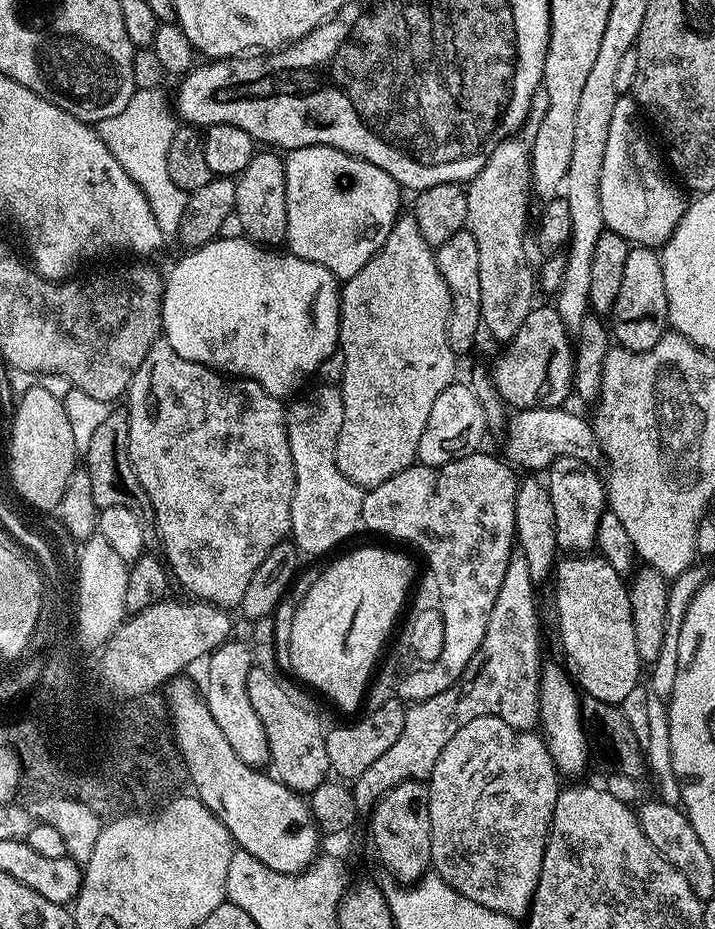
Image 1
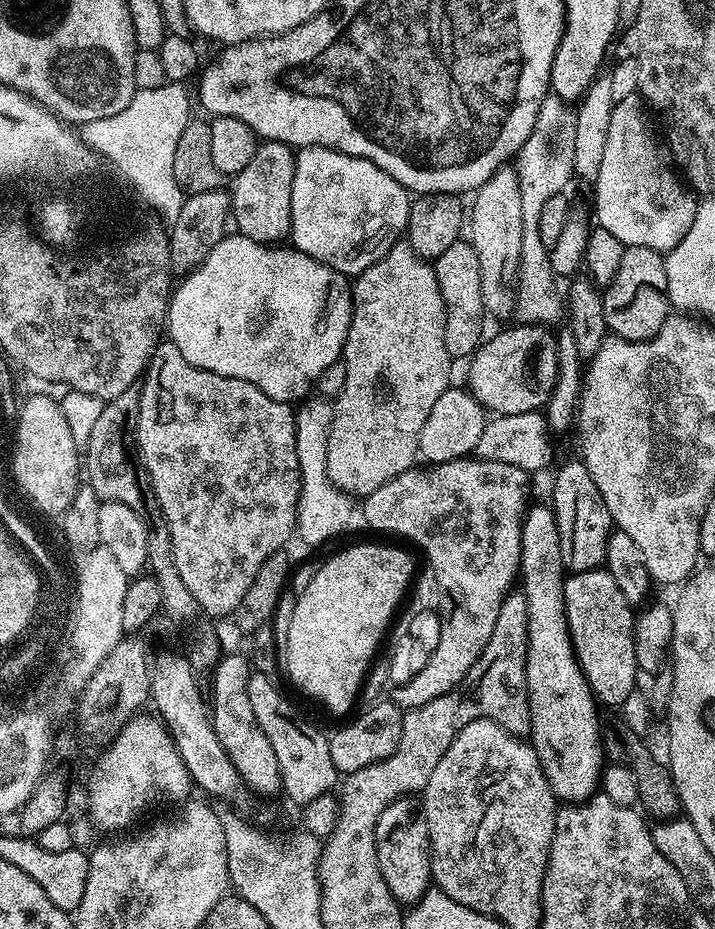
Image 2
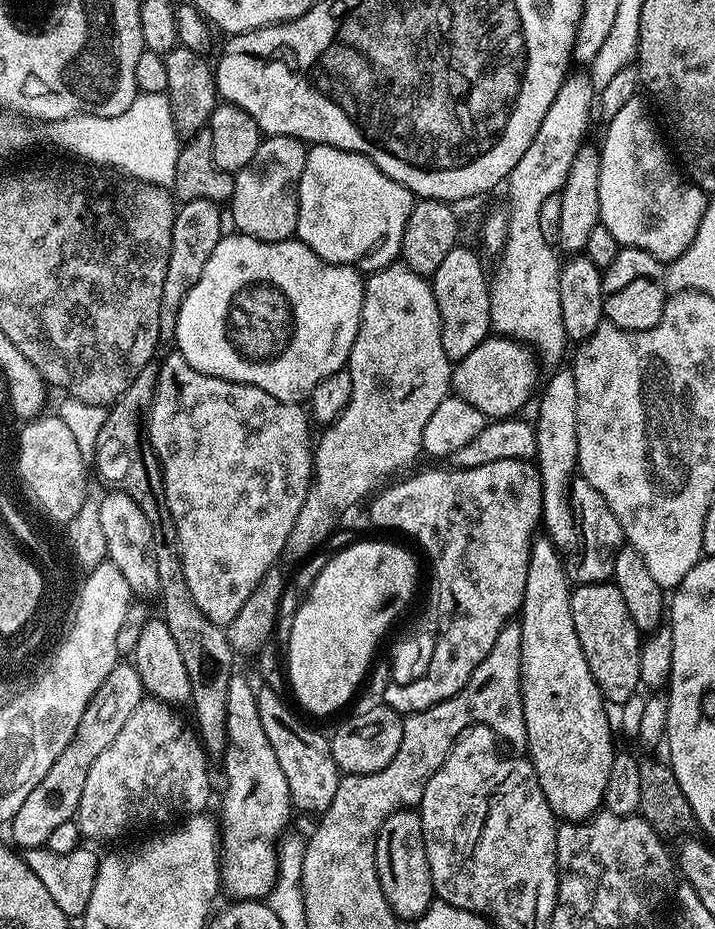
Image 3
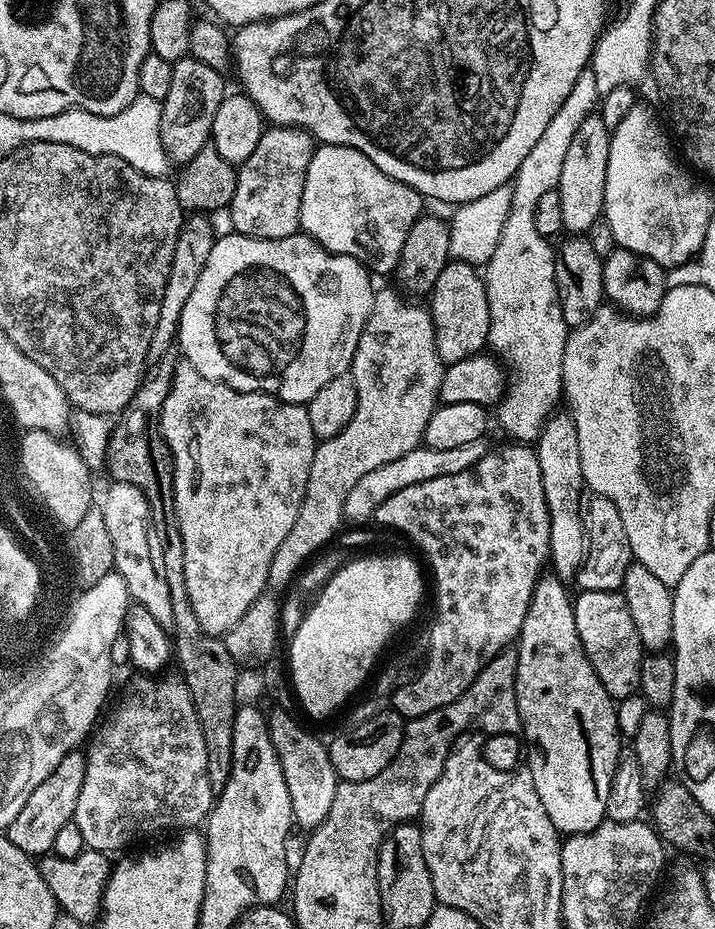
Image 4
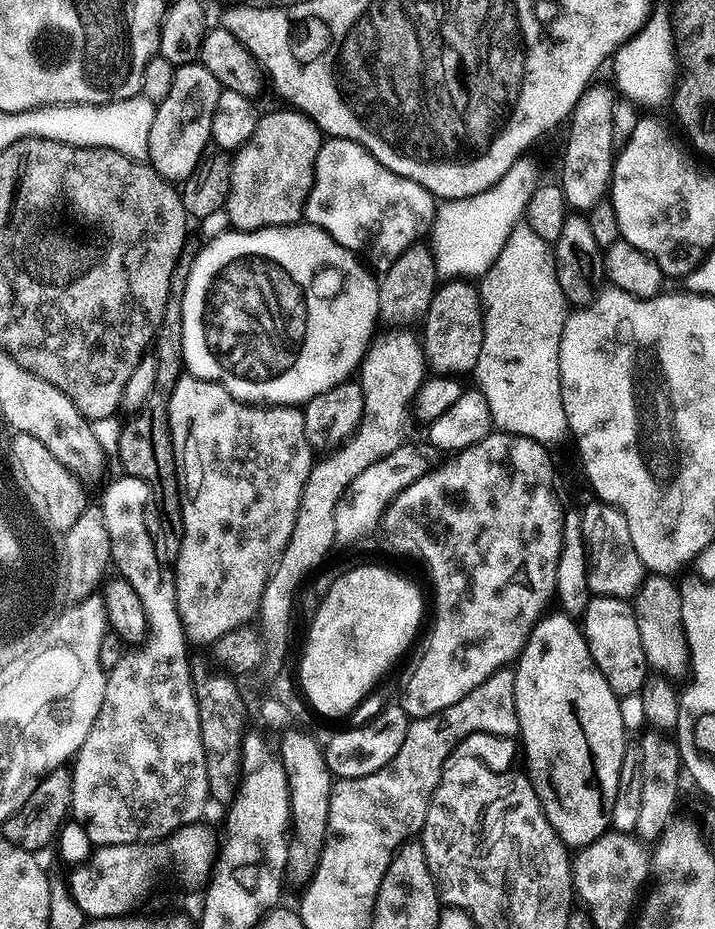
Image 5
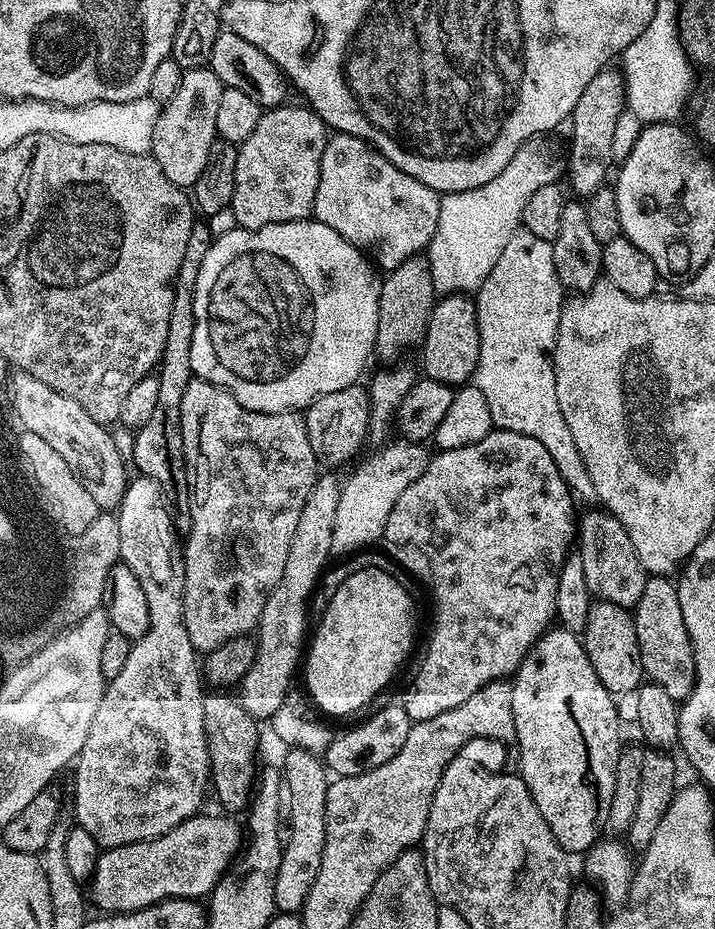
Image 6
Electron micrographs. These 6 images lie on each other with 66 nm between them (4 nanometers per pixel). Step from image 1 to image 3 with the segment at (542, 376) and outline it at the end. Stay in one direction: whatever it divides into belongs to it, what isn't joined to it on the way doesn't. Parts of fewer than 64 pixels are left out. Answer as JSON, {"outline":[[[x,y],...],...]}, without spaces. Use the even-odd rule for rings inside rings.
{"outline":[[[499,334],[489,335],[466,358],[455,361],[452,370],[451,391],[461,396],[474,410],[478,410],[489,421],[507,420],[515,417],[516,412],[528,399],[538,392],[536,383],[540,380],[540,368],[533,349],[519,340],[509,340]]]}

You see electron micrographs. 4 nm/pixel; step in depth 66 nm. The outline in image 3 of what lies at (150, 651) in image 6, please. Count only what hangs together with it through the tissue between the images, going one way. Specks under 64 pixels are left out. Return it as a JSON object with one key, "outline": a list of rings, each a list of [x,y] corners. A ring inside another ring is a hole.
{"outline":[[[108,490],[98,501],[99,521],[102,522],[103,536],[106,537],[107,559],[118,566],[118,570],[122,570],[122,578],[126,578],[137,597],[155,597],[160,590],[158,562],[154,558],[154,530],[146,514],[142,514],[134,498],[119,490]],[[155,698],[141,700],[134,714],[126,718],[122,730],[118,730],[114,742],[110,742],[110,746],[106,746],[106,750],[94,758],[94,766],[90,766],[90,774],[86,774],[82,802],[74,817],[85,841],[116,840],[126,835],[131,828],[140,828],[143,824],[164,826],[205,811],[204,807],[212,796],[212,780],[208,777],[210,762],[199,735],[190,727],[189,721],[187,724],[176,712],[179,711],[173,705],[164,704]]]}

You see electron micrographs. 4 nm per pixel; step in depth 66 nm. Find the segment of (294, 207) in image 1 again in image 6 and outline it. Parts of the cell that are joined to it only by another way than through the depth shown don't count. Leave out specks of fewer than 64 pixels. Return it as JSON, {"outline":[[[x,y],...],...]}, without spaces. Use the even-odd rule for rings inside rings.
{"outline":[[[341,132],[329,139],[322,154],[322,170],[318,178],[318,194],[314,194],[312,216],[330,226],[330,230],[338,230],[338,234],[365,253],[373,265],[391,270],[427,249],[438,226],[440,197],[441,193],[418,182],[418,178],[410,178],[410,174],[398,170],[394,162],[387,160],[377,148],[362,138]]]}

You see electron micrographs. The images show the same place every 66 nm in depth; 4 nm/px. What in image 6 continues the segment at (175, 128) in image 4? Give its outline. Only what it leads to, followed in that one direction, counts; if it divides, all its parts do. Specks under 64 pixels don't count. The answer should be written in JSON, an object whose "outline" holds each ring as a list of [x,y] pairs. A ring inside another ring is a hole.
{"outline":[[[205,66],[202,68],[190,68],[182,74],[182,80],[178,82],[178,90],[174,90],[174,98],[163,101],[160,109],[160,117],[154,126],[154,138],[152,139],[152,150],[150,155],[158,162],[158,166],[162,166],[162,174],[166,174],[166,178],[170,178],[170,182],[174,182],[179,188],[185,190],[191,189],[194,182],[198,182],[198,174],[202,174],[202,170],[206,170],[206,158],[210,158],[210,146],[218,139],[216,134],[216,123],[218,122],[218,98],[222,98],[222,90],[224,83],[212,72],[211,68]]]}

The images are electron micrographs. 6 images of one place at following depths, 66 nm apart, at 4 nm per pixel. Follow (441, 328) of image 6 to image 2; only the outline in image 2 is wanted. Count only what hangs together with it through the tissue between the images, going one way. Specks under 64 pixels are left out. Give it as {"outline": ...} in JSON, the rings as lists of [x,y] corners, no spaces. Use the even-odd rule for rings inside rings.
{"outline":[[[467,238],[456,240],[434,261],[438,290],[444,299],[444,333],[446,350],[454,358],[471,357],[485,339],[484,320],[486,313],[482,302],[482,274],[478,271],[478,254],[472,241]]]}

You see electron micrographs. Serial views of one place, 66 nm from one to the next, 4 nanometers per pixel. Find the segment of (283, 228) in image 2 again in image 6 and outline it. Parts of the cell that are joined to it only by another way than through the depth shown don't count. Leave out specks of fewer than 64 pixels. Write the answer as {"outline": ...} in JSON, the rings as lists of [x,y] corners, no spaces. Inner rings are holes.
{"outline":[[[277,106],[267,109],[261,115],[254,134],[239,145],[236,153],[236,173],[234,174],[234,198],[230,205],[237,225],[253,230],[271,224],[307,220],[312,216],[314,194],[318,194],[318,178],[322,170],[322,154],[330,139],[329,129],[323,120],[307,106],[288,108]]]}

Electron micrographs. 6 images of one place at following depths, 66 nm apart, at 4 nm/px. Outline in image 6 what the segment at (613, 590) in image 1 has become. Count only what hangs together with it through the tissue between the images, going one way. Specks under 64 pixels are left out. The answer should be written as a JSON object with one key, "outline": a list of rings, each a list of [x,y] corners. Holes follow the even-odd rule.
{"outline":[[[596,600],[586,618],[582,633],[590,666],[594,666],[594,674],[598,674],[602,686],[606,686],[606,690],[611,692],[613,697],[637,691],[646,680],[642,666],[642,650],[638,650],[638,634],[632,617],[633,613],[627,608],[614,602]]]}

